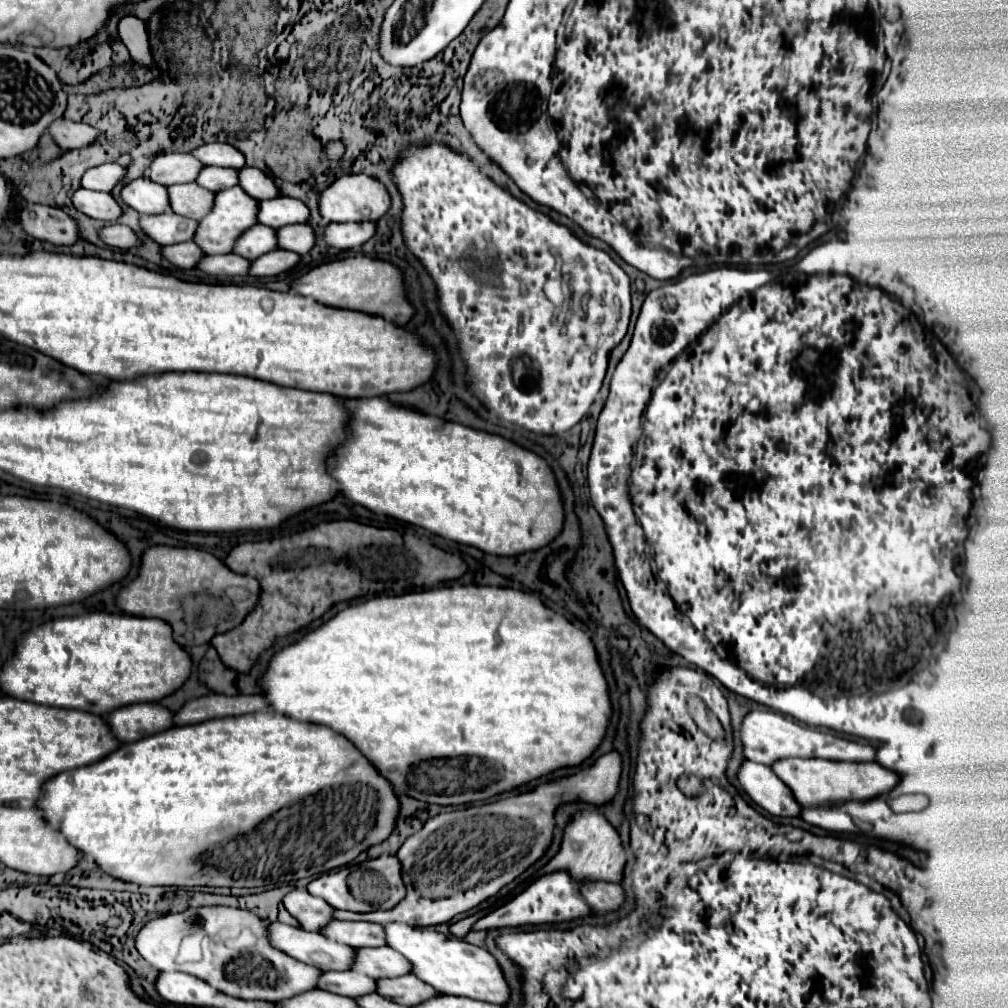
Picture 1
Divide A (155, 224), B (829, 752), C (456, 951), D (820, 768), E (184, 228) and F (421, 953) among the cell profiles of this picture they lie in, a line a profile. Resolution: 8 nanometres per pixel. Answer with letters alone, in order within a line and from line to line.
A E
B
C F
D

